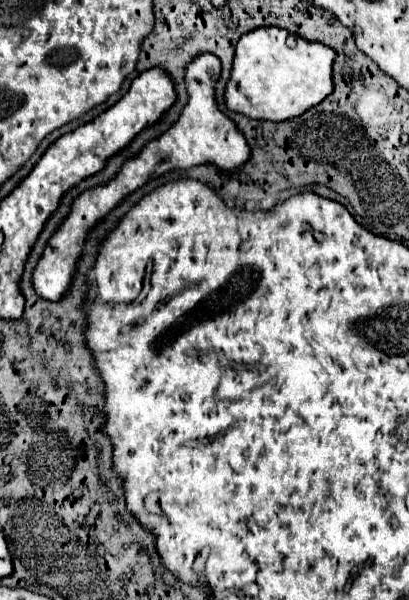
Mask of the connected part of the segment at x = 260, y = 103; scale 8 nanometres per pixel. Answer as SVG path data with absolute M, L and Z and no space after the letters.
M263 26L239 38L231 78L225 86L225 104L229 110L257 120L281 122L303 114L333 92L331 64L335 50L299 36L291 36L289 46L287 38L289 32L275 26Z

